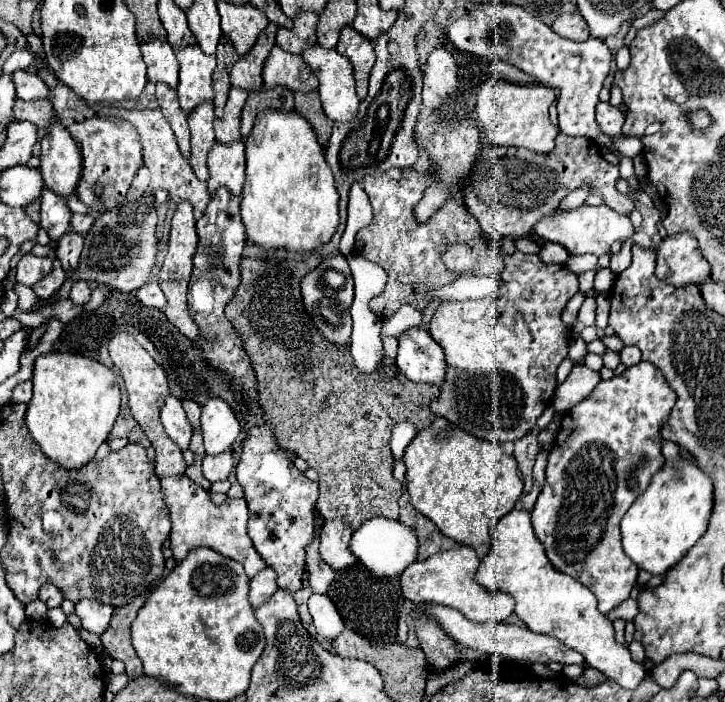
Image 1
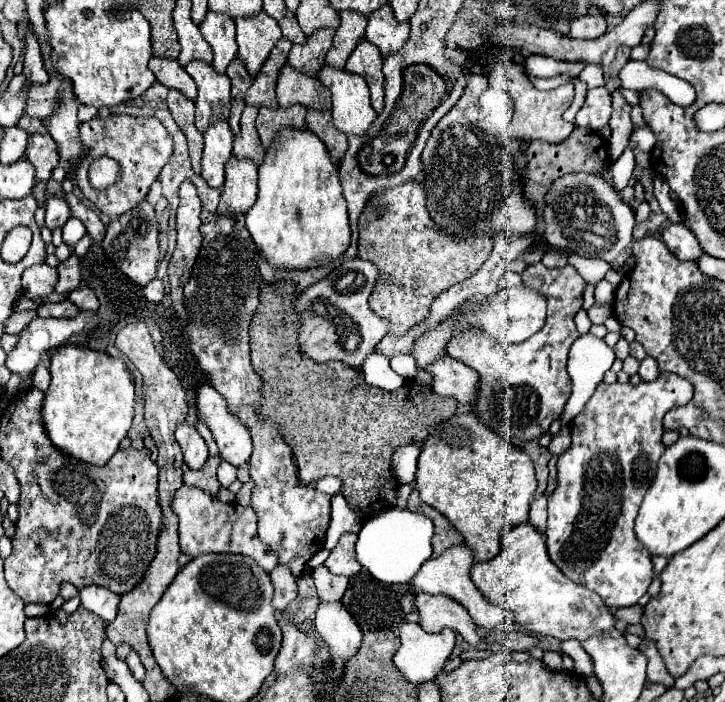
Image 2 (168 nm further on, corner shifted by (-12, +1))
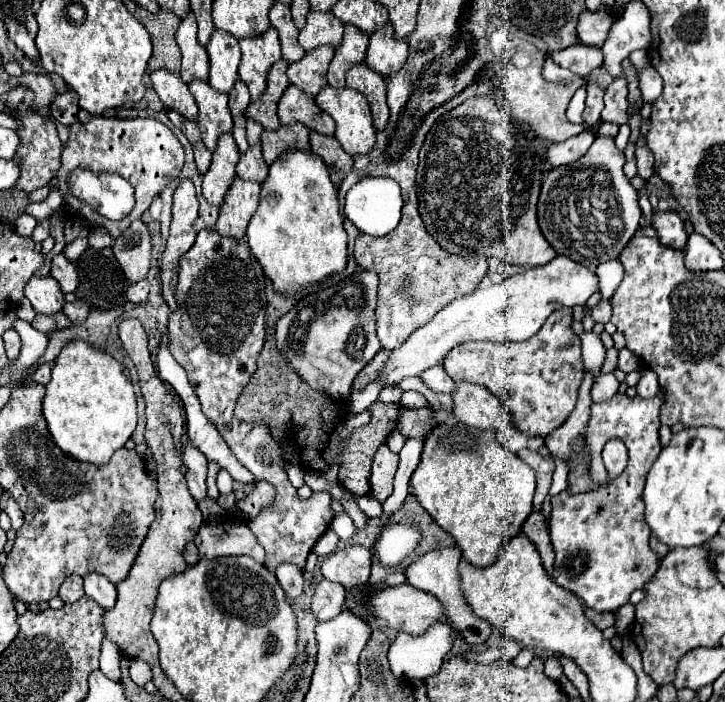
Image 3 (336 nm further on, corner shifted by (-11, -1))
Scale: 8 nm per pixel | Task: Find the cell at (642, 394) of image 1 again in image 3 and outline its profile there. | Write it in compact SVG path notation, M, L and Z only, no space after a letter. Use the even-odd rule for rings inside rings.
M663 391L655 395L655 399L639 399L627 397L625 393L615 393L609 401L593 403L591 405L591 417L585 427L585 453L579 457L583 463L587 463L587 469L591 471L591 479L595 479L595 489L585 491L583 495L567 495L567 491L561 491L559 495L551 497L551 517L549 517L549 531L551 531L551 543L555 551L555 565L551 579L577 593L589 609L595 611L611 611L615 613L619 607L629 603L629 595L635 589L641 589L657 571L659 557L649 549L649 527L643 521L643 483L647 477L647 471L655 463L661 451L659 443L659 409L663 405ZM619 437L627 449L629 449L629 465L621 473L621 477L611 479L607 475L607 469L601 461L603 445L611 439Z

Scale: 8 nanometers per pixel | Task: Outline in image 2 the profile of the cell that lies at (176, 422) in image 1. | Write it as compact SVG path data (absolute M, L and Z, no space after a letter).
M182 423L178 429L176 429L176 441L182 449L182 455L184 455L184 463L190 467L190 469L202 469L206 459L208 459L208 447L204 443L204 439L200 437L200 433Z

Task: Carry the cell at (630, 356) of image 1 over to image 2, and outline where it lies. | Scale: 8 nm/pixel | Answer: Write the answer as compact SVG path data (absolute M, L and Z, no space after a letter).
M646 357L646 359L640 363L640 371L638 371L638 375L640 375L642 381L654 381L654 379L658 379L660 371L658 371L656 361L654 361L652 357Z

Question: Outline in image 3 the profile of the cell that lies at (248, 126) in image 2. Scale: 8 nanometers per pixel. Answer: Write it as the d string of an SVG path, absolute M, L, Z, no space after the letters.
M247 117L247 141L249 141L249 149L247 153L241 153L239 163L237 163L237 175L241 179L249 179L255 183L263 183L267 179L267 163L261 155L261 123L253 121Z

